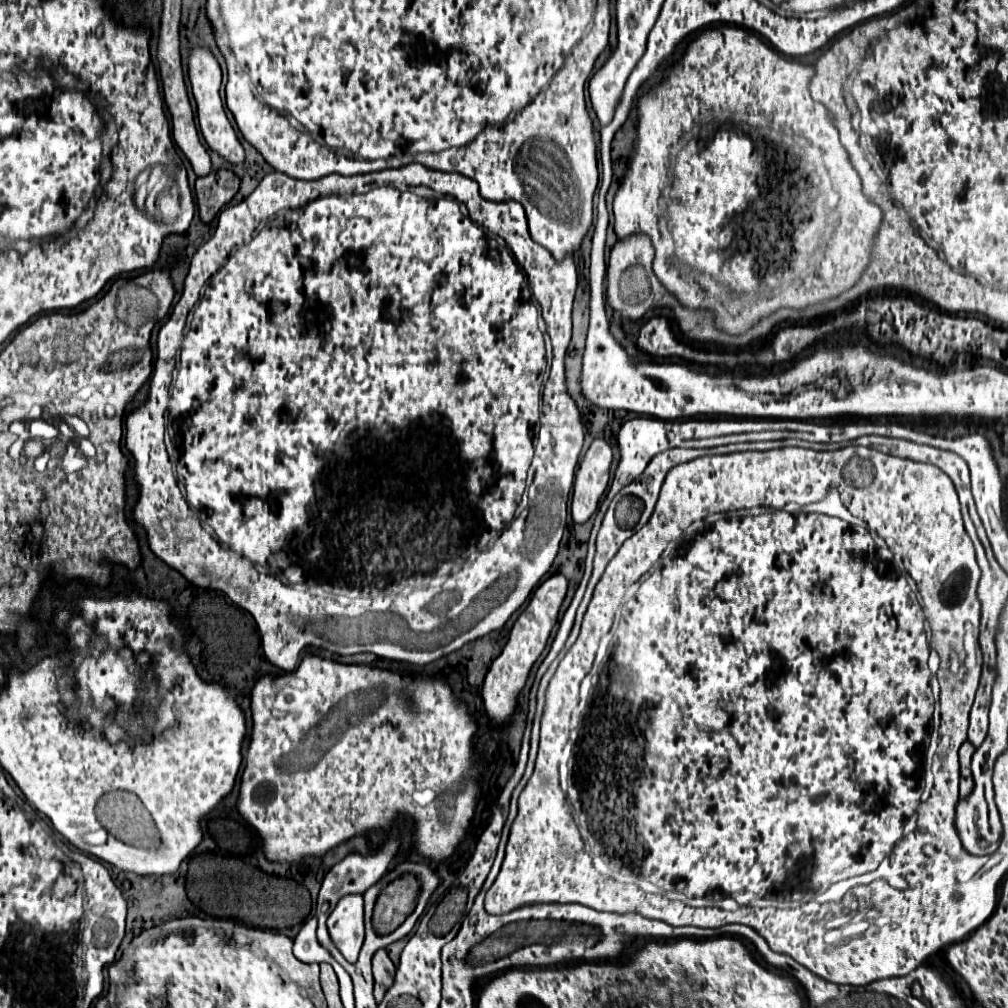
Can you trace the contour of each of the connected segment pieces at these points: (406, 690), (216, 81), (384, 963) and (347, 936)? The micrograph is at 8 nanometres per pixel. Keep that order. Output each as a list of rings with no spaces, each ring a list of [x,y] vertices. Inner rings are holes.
[[[305,656],[303,662],[299,664],[299,670],[279,678],[265,676],[255,684],[251,692],[251,712],[253,712],[253,732],[251,732],[245,772],[241,776],[241,794],[237,810],[261,834],[263,852],[267,860],[299,862],[303,856],[323,856],[329,848],[351,838],[353,834],[361,834],[367,832],[369,828],[383,826],[383,820],[391,820],[391,814],[401,814],[404,817],[403,822],[409,820],[412,823],[414,827],[412,836],[417,832],[415,848],[423,856],[433,860],[443,860],[455,852],[455,846],[465,836],[465,830],[473,816],[473,806],[477,804],[479,788],[477,782],[473,782],[473,774],[477,774],[477,770],[473,768],[473,752],[471,752],[475,722],[469,718],[465,706],[453,698],[449,686],[441,684],[439,680],[423,680],[404,672],[387,672],[369,666],[345,666],[331,660],[319,660],[319,656]]]
[[[197,44],[195,48],[189,50],[187,66],[189,66],[189,80],[191,80],[193,98],[197,102],[197,120],[199,120],[199,128],[201,128],[201,134],[203,134],[207,146],[211,150],[219,152],[231,164],[243,164],[243,160],[245,160],[243,146],[241,146],[241,142],[237,138],[237,132],[233,130],[231,122],[227,120],[223,102],[221,102],[221,96],[219,96],[219,88],[221,88],[221,66],[219,66],[217,58],[213,56],[213,52],[209,48]]]
[[[377,950],[371,964],[373,964],[373,980],[375,980],[373,996],[375,996],[377,1002],[381,1002],[385,990],[387,990],[387,988],[391,986],[391,982],[393,982],[395,964],[389,960],[389,956],[387,956],[385,950]]]
[[[349,894],[337,902],[331,916],[327,918],[331,940],[345,956],[347,962],[355,962],[361,950],[365,928],[363,928],[363,896]]]

